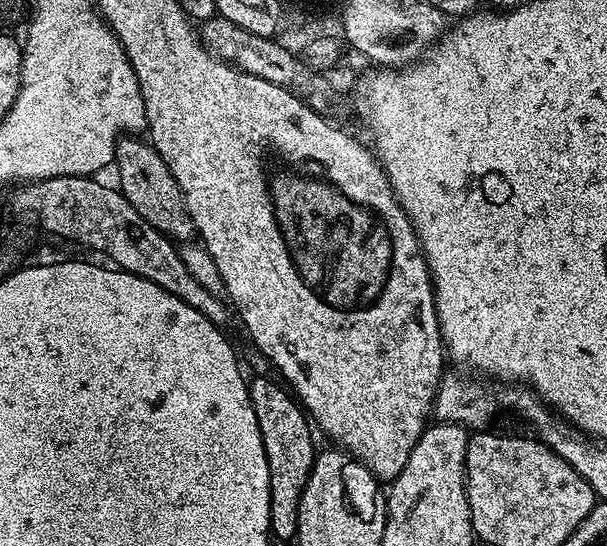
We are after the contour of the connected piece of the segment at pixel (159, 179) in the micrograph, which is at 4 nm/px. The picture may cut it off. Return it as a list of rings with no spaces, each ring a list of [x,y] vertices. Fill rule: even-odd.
[[[141,138],[118,140],[116,168],[119,190],[127,198],[127,202],[131,202],[135,210],[139,210],[139,218],[151,222],[155,230],[159,230],[174,242],[189,242],[194,239],[193,219],[187,210],[183,190],[179,190],[179,182],[175,182],[167,162],[163,162],[163,158],[153,149],[152,144]]]

